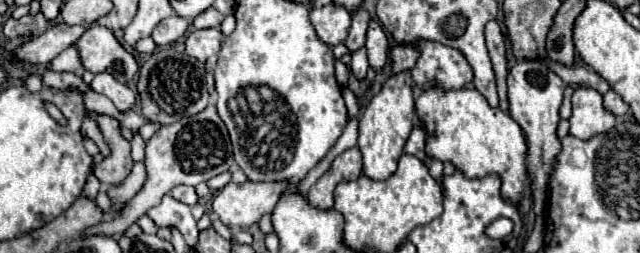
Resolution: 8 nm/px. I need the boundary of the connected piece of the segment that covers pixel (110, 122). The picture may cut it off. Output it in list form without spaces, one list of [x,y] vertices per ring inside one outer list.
[[[89,114],[99,122],[99,128],[105,136],[105,142],[111,148],[111,156],[103,158],[101,164],[95,166],[95,176],[109,186],[119,186],[131,172],[133,160],[131,160],[131,144],[125,140],[119,132],[119,122],[109,116],[97,116]]]

